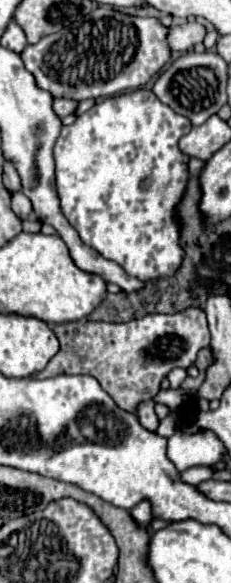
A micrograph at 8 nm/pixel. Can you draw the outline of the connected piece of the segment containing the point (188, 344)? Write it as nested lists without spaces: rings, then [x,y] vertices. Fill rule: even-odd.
[[[198,309],[180,311],[174,315],[154,313],[128,323],[52,323],[50,329],[60,341],[60,351],[36,377],[48,379],[56,375],[92,375],[114,399],[114,403],[132,415],[136,415],[140,403],[152,401],[158,395],[162,379],[168,377],[174,367],[188,369],[196,361],[198,351],[210,343],[206,315]]]

